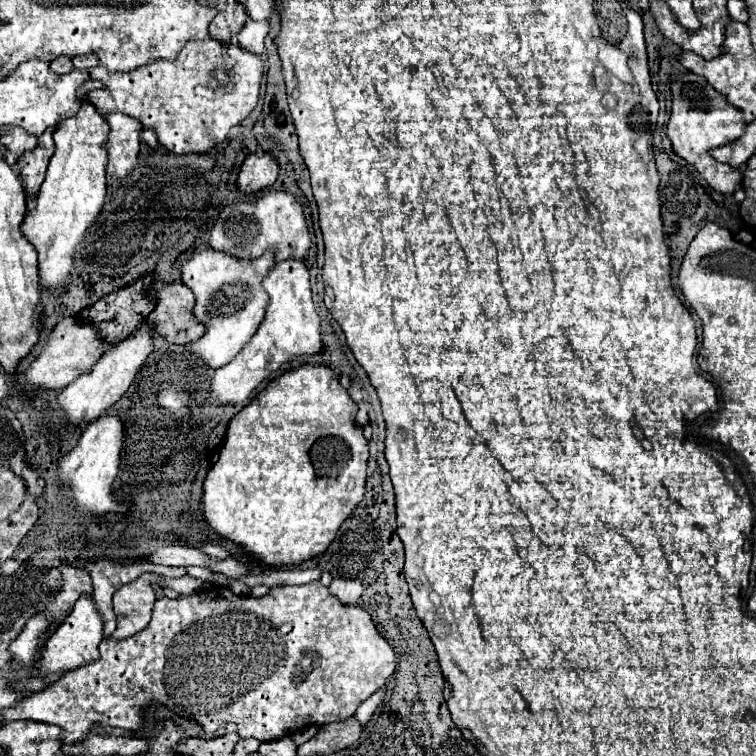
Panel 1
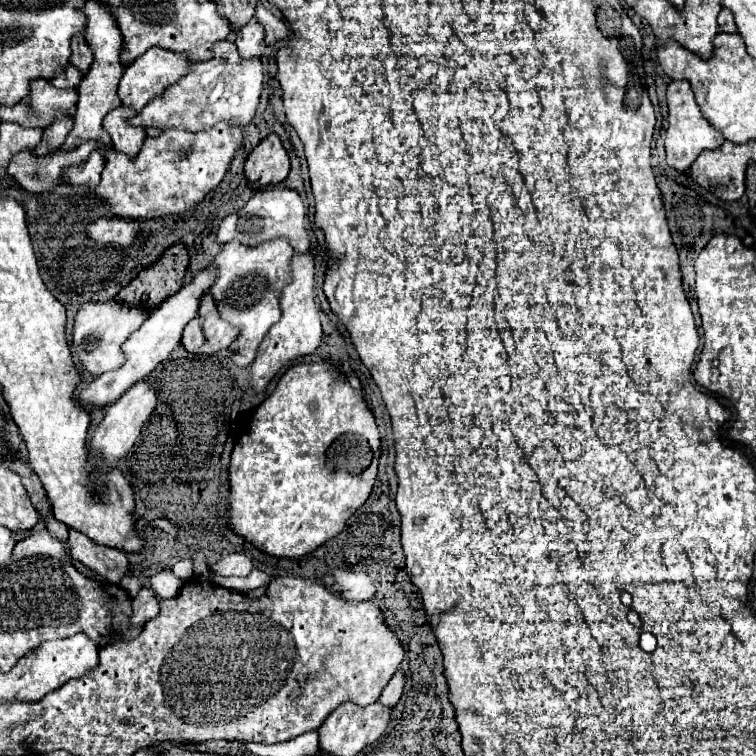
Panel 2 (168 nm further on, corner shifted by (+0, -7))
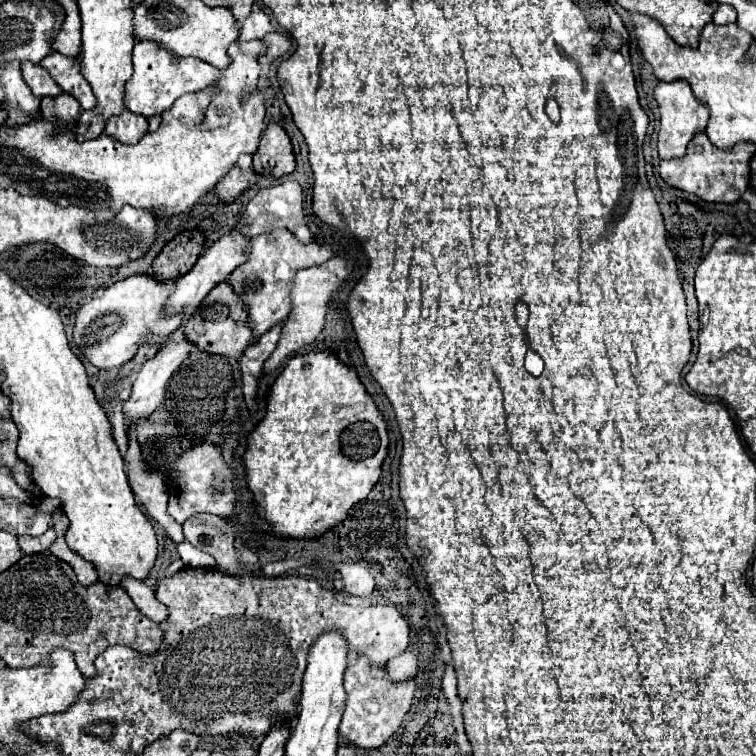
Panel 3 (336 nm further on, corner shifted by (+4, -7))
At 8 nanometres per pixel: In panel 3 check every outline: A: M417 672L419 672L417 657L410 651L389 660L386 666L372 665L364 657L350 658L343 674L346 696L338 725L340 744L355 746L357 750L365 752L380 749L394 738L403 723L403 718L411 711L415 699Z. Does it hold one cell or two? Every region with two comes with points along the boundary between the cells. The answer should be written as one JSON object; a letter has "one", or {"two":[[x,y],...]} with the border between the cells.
{"A":{"two":[[385,666],[386,675],[391,680],[399,682],[401,680],[414,679]]}}

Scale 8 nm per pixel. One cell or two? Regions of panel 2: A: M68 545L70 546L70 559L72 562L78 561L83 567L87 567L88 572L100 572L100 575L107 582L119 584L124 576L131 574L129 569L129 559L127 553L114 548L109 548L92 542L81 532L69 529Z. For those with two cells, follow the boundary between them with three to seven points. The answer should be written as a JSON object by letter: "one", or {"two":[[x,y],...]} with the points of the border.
{"A":"one"}

